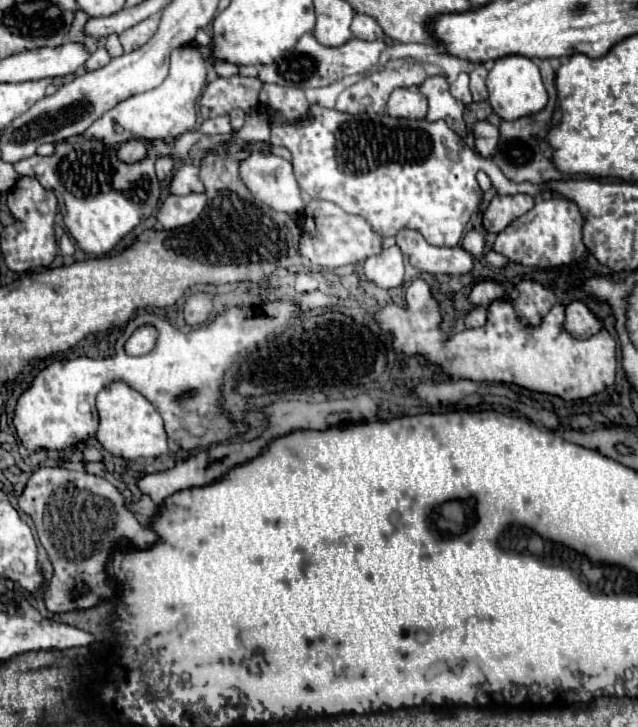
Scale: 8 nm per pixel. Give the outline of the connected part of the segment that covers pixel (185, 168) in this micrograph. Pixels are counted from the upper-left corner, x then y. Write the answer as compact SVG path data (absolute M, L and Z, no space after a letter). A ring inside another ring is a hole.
M183 164L171 178L169 192L171 194L191 194L191 192L203 192L203 182L199 180L199 168L193 164Z

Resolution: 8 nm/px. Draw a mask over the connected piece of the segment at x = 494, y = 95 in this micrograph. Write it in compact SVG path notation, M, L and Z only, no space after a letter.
M505 56L495 60L495 66L487 76L487 90L489 90L489 102L495 114L507 122L511 122L513 118L523 118L525 114L541 112L549 100L547 90L541 82L537 64L525 56Z

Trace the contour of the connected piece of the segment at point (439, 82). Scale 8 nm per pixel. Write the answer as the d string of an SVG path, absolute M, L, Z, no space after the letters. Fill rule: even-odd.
M431 76L427 78L419 90L427 96L429 100L429 112L427 112L427 120L429 122L437 122L437 120L445 120L447 126L459 134L461 138L467 134L465 128L465 120L463 120L463 110L465 106L455 100L449 94L449 82L445 80L445 76Z

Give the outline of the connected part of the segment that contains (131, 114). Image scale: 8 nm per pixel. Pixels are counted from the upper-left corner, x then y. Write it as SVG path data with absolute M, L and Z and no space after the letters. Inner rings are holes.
M183 46L173 50L171 54L171 70L169 76L161 86L157 86L153 92L135 94L121 104L117 104L113 110L105 112L103 118L99 118L87 132L87 138L97 138L103 144L119 144L131 138L163 138L167 142L173 142L177 136L181 136L185 130L191 130L197 120L197 102L203 94L203 88L207 86L207 60L195 46ZM115 124L121 126L123 132L115 134Z

